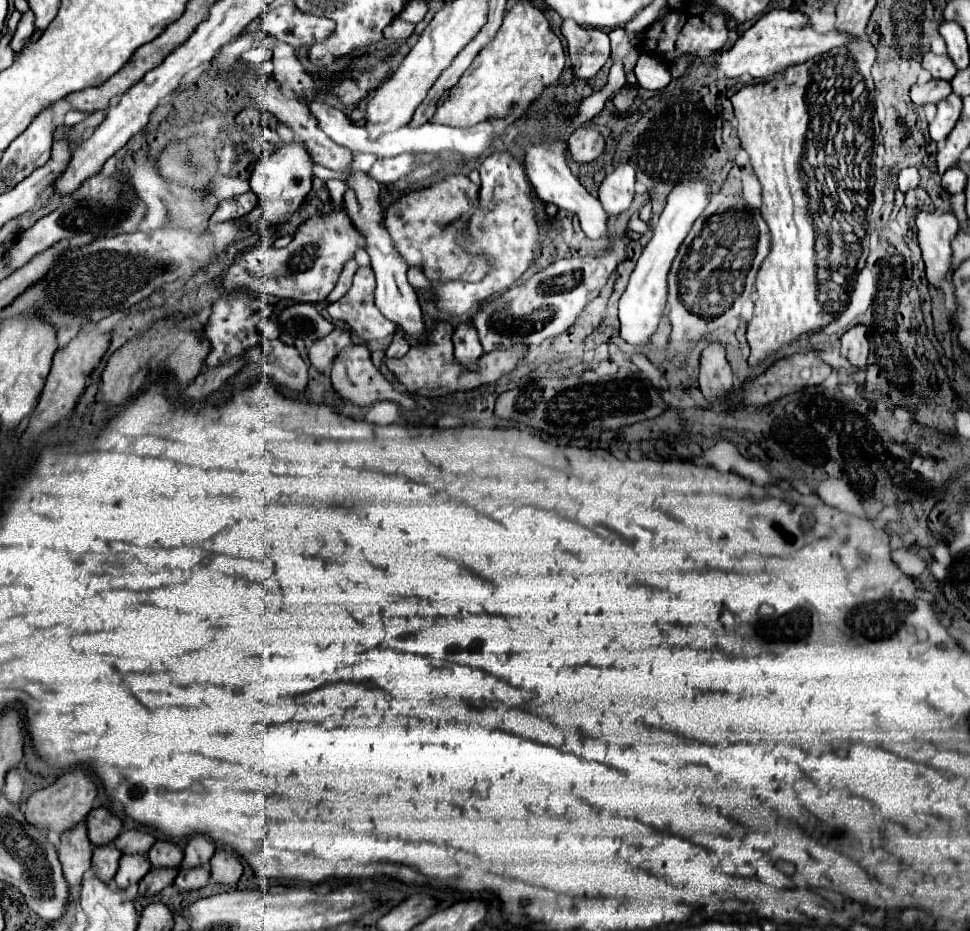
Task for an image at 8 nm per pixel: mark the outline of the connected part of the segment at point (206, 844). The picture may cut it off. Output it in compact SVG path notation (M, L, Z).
M193 835L185 847L185 857L181 867L209 865L213 853L215 853L215 843L207 835Z

